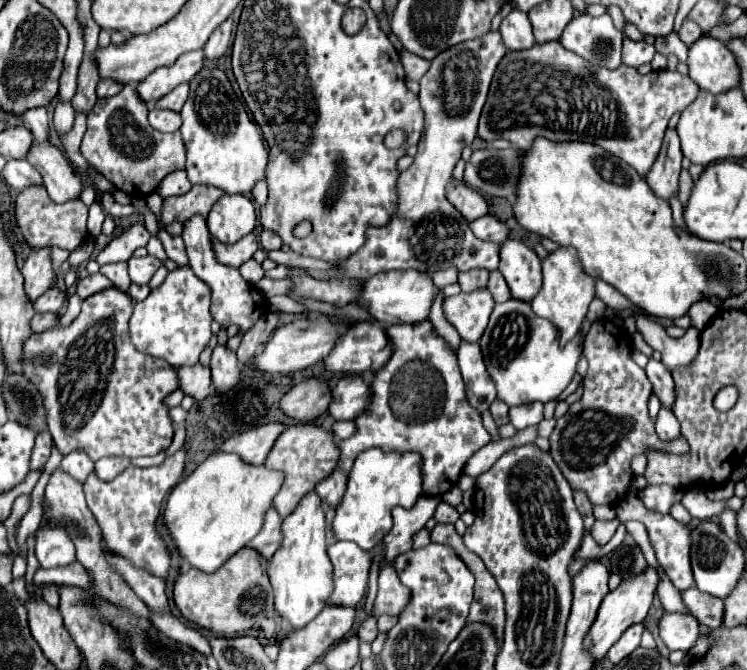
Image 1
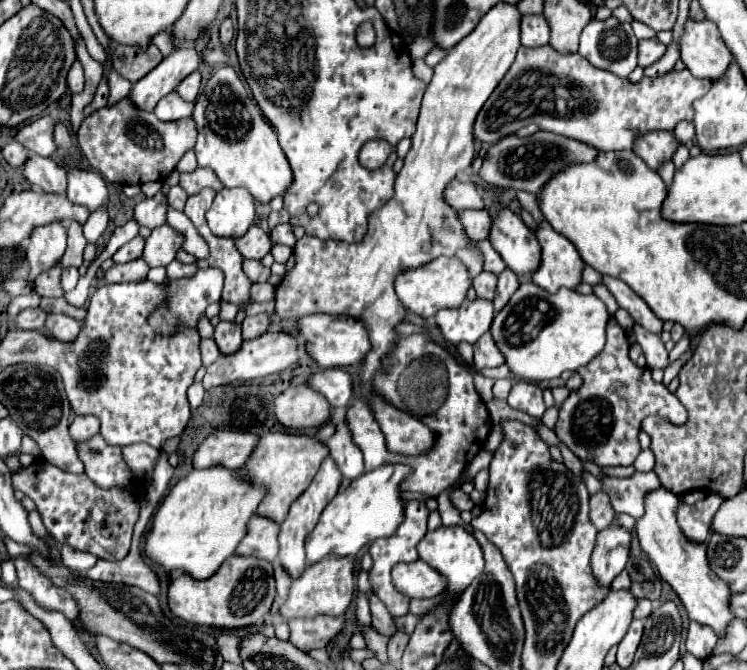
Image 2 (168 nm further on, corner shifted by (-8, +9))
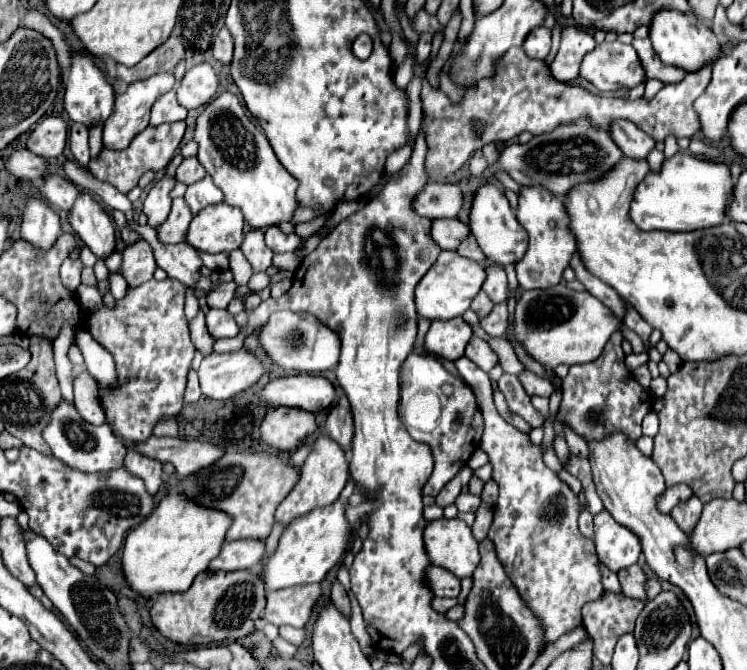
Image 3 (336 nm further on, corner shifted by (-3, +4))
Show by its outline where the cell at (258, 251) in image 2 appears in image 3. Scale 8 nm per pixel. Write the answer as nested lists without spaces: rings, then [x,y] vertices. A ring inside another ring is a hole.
[[[251,230],[245,234],[245,240],[241,244],[241,250],[245,258],[251,262],[253,272],[265,272],[273,264],[273,252],[263,242],[261,230]]]

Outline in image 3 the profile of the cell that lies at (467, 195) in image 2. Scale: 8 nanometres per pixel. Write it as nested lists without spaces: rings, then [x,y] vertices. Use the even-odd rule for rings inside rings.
[[[427,182],[423,190],[417,192],[413,208],[423,218],[455,218],[461,210],[463,196],[455,184]]]

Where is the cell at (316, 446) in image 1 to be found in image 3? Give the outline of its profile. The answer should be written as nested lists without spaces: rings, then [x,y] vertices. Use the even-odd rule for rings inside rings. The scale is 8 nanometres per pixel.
[[[225,454],[211,468],[201,468],[195,476],[179,480],[179,490],[191,502],[217,508],[231,516],[231,528],[225,540],[265,540],[271,532],[275,510],[291,492],[299,478],[299,470],[271,454]]]

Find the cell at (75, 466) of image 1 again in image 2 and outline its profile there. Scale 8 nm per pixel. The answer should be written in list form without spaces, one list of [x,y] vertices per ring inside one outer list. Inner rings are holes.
[[[92,415],[88,417],[76,417],[70,425],[70,435],[72,435],[72,441],[76,445],[80,443],[86,443],[86,439],[92,439],[92,435],[96,435],[100,429],[100,421]]]

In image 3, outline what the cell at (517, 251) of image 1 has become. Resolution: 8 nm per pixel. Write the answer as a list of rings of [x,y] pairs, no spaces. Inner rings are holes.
[[[483,184],[475,190],[471,212],[469,212],[469,228],[471,228],[471,234],[477,238],[485,256],[495,260],[501,266],[519,262],[527,250],[527,232],[517,222],[515,212],[511,210],[501,186],[497,184]]]

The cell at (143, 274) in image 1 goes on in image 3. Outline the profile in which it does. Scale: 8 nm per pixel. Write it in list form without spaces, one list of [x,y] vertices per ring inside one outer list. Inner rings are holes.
[[[175,198],[169,218],[157,228],[159,240],[165,244],[179,244],[185,240],[185,232],[193,220],[191,208],[187,208],[185,198]]]

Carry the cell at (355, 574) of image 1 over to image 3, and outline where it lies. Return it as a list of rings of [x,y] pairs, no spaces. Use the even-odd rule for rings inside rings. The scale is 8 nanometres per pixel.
[[[319,584],[285,588],[279,592],[267,592],[267,606],[263,618],[275,626],[305,628],[311,616],[311,608],[321,596]]]

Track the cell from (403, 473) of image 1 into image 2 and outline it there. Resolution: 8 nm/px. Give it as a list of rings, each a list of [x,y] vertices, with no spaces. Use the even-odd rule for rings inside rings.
[[[404,465],[378,467],[376,471],[368,471],[362,477],[354,479],[350,487],[338,493],[322,511],[318,525],[308,535],[306,541],[308,563],[320,561],[328,553],[336,553],[340,557],[354,557],[372,541],[392,535],[400,525],[400,519],[404,519],[404,501],[400,483],[408,477],[408,471],[410,467]]]

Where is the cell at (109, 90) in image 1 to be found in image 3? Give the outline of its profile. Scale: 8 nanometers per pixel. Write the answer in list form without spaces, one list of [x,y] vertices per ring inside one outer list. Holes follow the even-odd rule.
[[[171,36],[167,42],[159,44],[159,48],[155,48],[147,58],[143,58],[143,62],[127,68],[127,66],[115,66],[117,78],[125,80],[127,84],[161,74],[161,72],[173,72],[173,68],[185,58],[185,46],[183,40],[177,36]]]

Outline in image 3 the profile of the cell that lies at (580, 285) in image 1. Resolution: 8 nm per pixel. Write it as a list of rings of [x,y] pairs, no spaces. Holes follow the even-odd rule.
[[[541,184],[535,188],[521,186],[515,216],[529,234],[529,248],[525,256],[515,264],[519,286],[523,290],[535,290],[559,284],[565,266],[569,264],[573,252],[577,250],[577,240],[569,230],[569,218],[565,214],[563,202],[557,196],[551,196],[551,192],[547,192],[547,188],[543,188]],[[551,222],[555,222],[555,226],[551,226]]]

